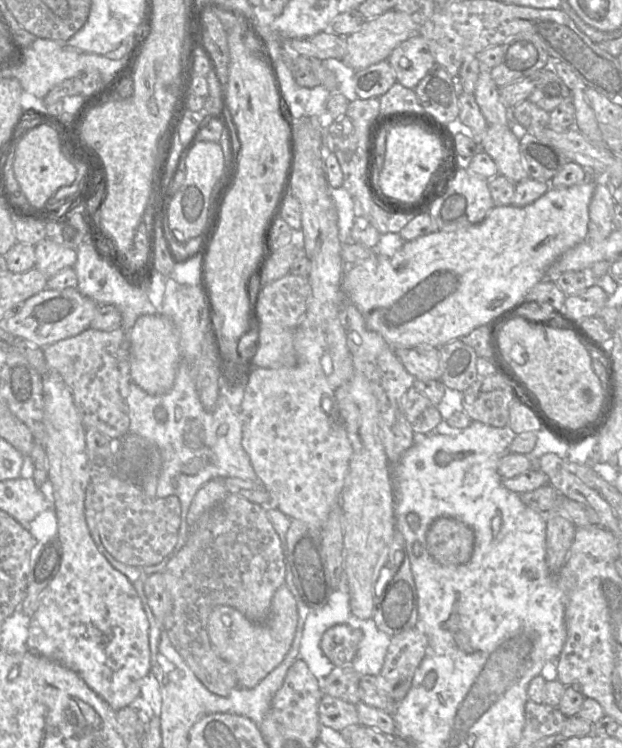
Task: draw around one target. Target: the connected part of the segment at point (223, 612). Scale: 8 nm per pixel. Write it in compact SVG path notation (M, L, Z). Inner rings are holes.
M283 584L273 595L270 614L264 623L254 623L233 607L222 605L210 613L207 631L216 653L234 669L238 687L251 689L284 660L291 648L297 622L296 601Z

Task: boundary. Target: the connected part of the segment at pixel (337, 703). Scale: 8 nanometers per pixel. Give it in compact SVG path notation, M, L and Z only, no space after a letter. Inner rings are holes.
M323 696L318 708L321 726L342 732L360 725L355 705L332 696Z

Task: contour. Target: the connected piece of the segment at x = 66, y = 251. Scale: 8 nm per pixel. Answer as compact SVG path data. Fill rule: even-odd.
M49 238L35 245L35 268L48 279L66 268L71 268L77 261L77 251L61 246Z

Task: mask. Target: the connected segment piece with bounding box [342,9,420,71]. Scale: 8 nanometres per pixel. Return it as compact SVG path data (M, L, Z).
M395 9L389 10L375 18L366 19L361 28L346 36L346 54L343 62L355 71L363 70L380 61L387 60L392 51L402 42L418 35L419 24L410 16Z

